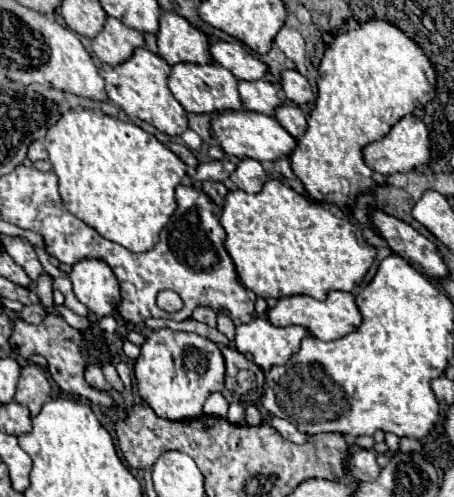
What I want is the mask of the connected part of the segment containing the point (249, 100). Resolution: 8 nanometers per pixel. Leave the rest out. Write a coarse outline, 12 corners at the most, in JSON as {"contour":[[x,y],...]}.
{"contour":[[238,81],[246,109],[272,115],[282,103],[270,81]]}

